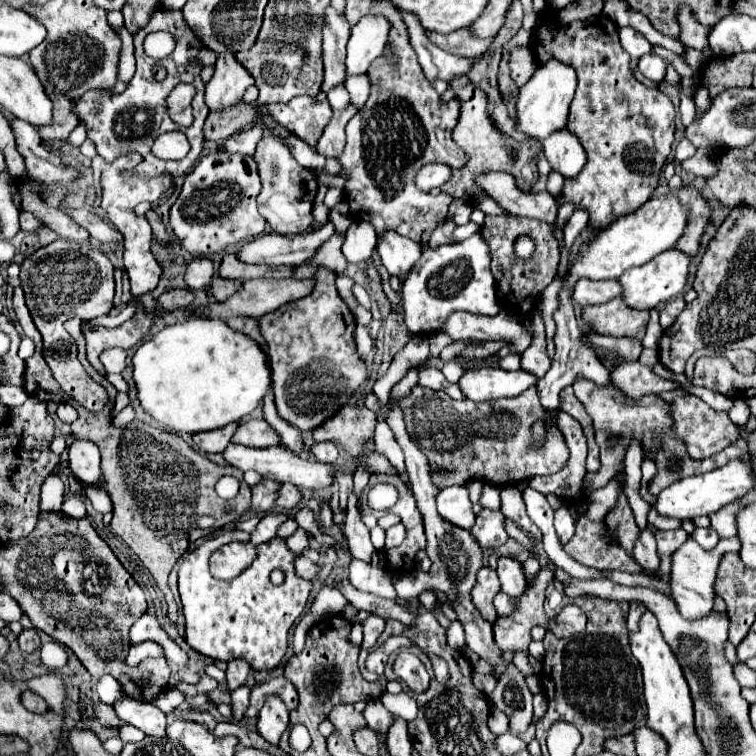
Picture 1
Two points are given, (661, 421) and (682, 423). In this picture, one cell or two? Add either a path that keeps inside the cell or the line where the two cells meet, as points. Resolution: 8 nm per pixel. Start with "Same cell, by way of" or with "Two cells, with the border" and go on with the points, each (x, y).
Two cells, with the border (670, 404), (672, 432), (678, 440), (685, 444), (686, 454), (695, 461), (701, 461), (701, 459), (706, 459), (715, 453), (720, 453), (743, 435)

